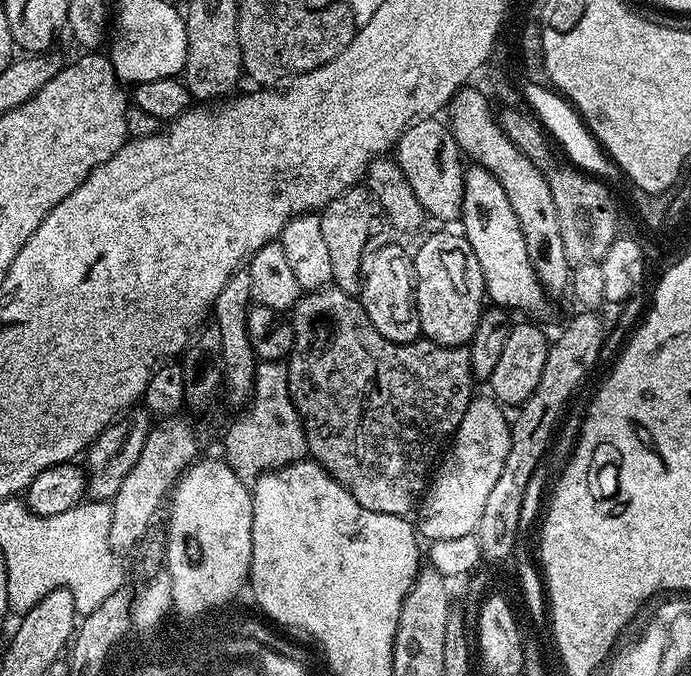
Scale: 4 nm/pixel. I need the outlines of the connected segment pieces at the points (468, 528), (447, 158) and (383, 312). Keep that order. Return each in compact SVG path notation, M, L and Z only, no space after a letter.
M473 398L468 403L466 414L451 437L448 457L446 452L439 461L418 505L414 527L425 541L460 538L463 535L471 537L478 526L478 518L482 518L490 489L498 483L502 466L506 466L512 437L510 420L504 417L505 409L495 399L487 399Z
M443 119L417 120L409 126L394 145L394 159L400 165L406 182L410 182L410 190L414 190L418 202L431 219L432 216L436 220L461 219L465 165L460 164L462 153L452 137L451 127Z
M384 244L376 253L371 253L366 264L366 271L362 277L358 299L366 310L366 318L374 322L374 330L382 334L395 344L413 344L415 340L421 339L419 314L416 311L416 277L413 276L413 257L410 252L400 244Z

